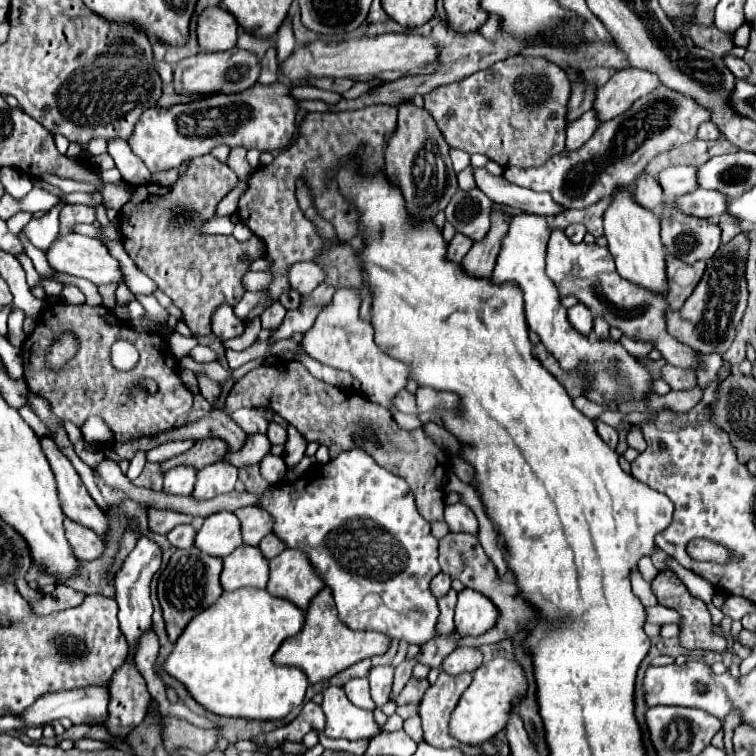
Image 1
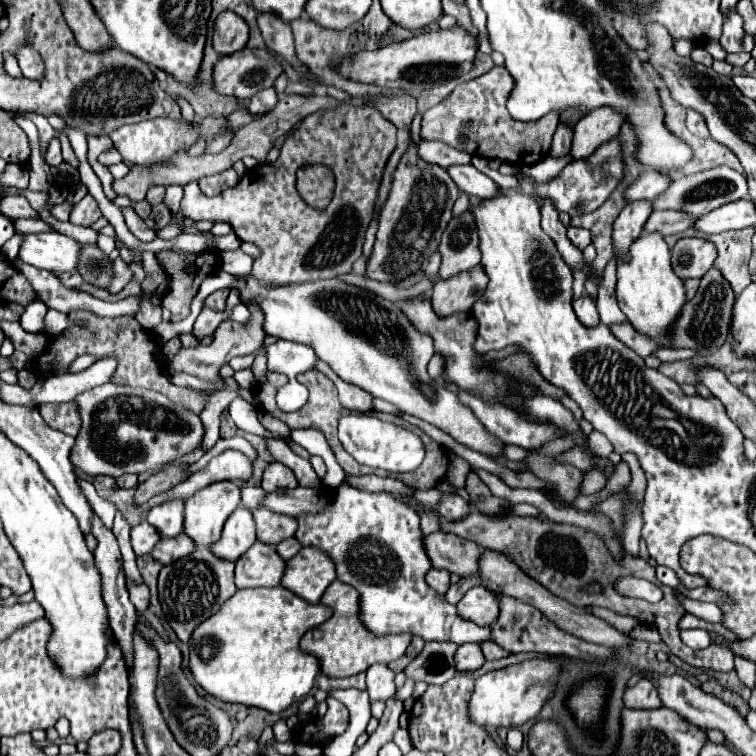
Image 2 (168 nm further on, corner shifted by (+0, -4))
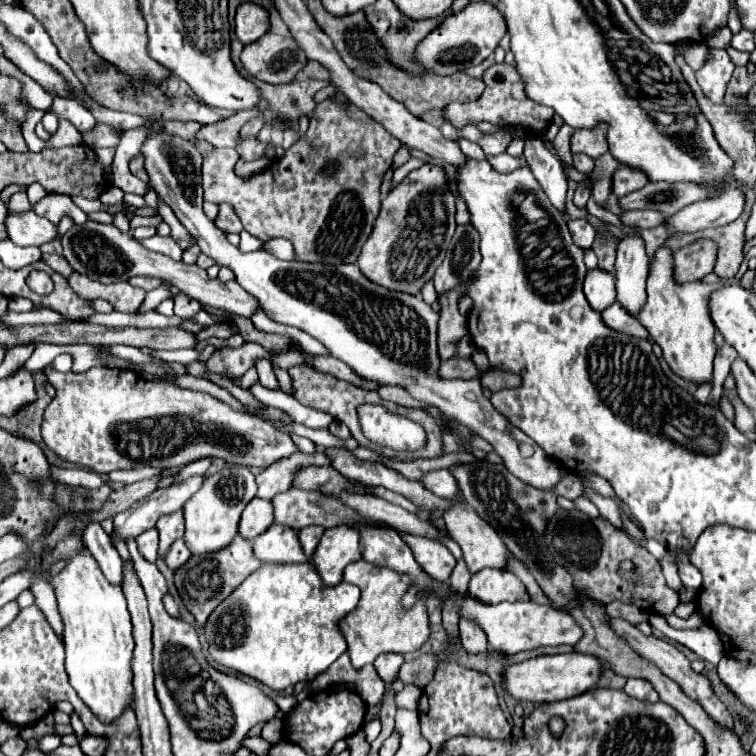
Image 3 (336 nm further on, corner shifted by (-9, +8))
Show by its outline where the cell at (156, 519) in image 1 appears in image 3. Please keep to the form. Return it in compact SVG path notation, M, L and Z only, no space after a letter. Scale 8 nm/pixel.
M148 528L148 532L142 532L142 534L136 538L140 554L142 554L146 560L150 560L150 562L154 562L154 560L158 558L158 548L156 548L156 532L158 532L156 528Z

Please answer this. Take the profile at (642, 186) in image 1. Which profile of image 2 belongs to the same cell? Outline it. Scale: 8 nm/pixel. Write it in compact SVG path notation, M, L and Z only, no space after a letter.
M639 200L635 204L629 204L623 208L619 218L613 224L613 256L615 262L627 262L629 260L629 246L637 240L637 236L643 232L643 224L647 222L647 216L651 214L651 202Z

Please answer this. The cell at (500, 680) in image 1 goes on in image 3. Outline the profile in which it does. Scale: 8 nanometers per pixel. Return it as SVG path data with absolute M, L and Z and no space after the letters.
M570 652L570 654L556 654L556 656L536 656L526 662L512 664L506 668L502 678L506 684L506 692L516 702L528 700L528 702L546 704L546 702L566 700L566 698L572 698L572 696L578 696L578 694L590 690L598 682L600 672L602 672L602 668L594 656Z

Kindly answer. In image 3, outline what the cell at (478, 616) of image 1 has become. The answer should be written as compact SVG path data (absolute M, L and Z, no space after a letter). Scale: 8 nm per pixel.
M484 568L476 572L470 580L468 594L484 604L498 602L526 602L528 592L526 586L508 570L492 570Z

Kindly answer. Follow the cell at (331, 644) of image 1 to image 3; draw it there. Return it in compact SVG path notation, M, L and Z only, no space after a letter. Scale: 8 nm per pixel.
M358 560L346 566L344 582L350 582L360 588L360 602L356 610L352 610L338 624L340 632L346 638L348 644L346 652L354 668L362 668L364 664L374 662L376 656L384 652L398 652L398 654L414 652L428 640L430 626L428 626L428 614L424 602L414 604L410 610L400 608L400 596L410 586L408 576L400 576L400 574L396 576L396 572L388 568L378 568L364 560Z

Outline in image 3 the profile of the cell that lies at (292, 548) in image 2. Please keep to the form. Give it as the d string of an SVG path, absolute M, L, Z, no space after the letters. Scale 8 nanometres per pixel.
M306 526L306 528L302 528L302 530L298 532L302 550L304 550L306 556L312 556L314 548L318 546L318 540L320 540L322 532L324 532L324 528L320 528L320 526Z

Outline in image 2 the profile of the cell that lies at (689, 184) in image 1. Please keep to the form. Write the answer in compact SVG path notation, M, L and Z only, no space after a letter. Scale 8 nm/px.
M645 170L639 174L639 178L623 192L623 198L627 202L637 202L637 200L655 200L663 188L671 182L669 176L659 176L659 172Z

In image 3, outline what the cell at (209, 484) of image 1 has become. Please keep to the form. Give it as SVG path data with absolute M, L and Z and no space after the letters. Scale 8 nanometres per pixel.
M230 466L208 476L202 488L184 504L186 546L192 554L212 554L232 542L238 534L238 520L244 506L256 496L256 480L248 466Z

